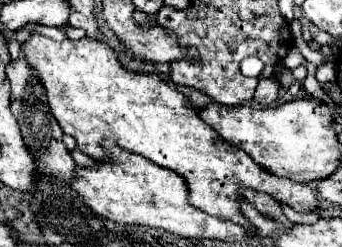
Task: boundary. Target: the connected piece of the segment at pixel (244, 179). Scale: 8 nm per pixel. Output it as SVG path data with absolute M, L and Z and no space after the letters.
M32 34L22 46L22 56L28 60L32 74L40 78L60 128L64 134L70 134L76 146L90 158L104 160L104 148L100 148L100 144L114 140L126 152L140 154L184 176L190 188L190 202L196 208L240 224L244 224L238 206L240 188L266 192L298 212L320 208L320 198L310 186L272 176L246 152L222 140L220 134L216 138L216 130L208 126L192 106L186 106L186 98L176 88L170 88L168 82L156 74L130 72L120 64L118 54L108 44L88 36L54 42L42 34Z

